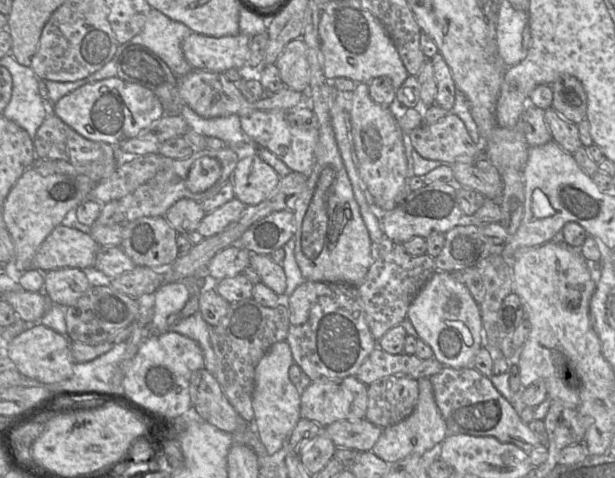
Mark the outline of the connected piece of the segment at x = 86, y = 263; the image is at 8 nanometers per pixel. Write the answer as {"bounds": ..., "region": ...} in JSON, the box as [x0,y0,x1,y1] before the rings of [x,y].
{"bounds":[31,224,98,272],"region":[[[60,224],[38,248],[31,267],[41,272],[94,267],[98,246],[90,234]]]}

